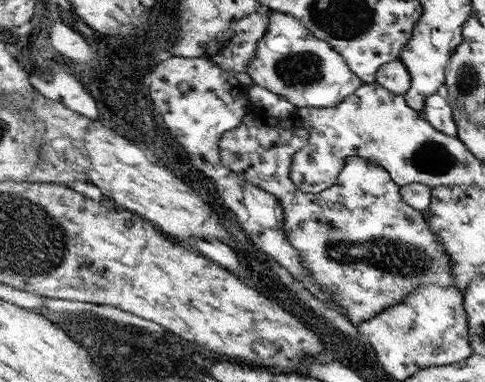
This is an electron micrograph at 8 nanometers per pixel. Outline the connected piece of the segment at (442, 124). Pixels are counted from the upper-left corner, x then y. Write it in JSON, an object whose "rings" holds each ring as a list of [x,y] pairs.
{"rings":[[[439,93],[431,94],[425,98],[421,117],[441,133],[449,136],[457,135],[457,124],[454,120],[453,108],[449,101]]]}

